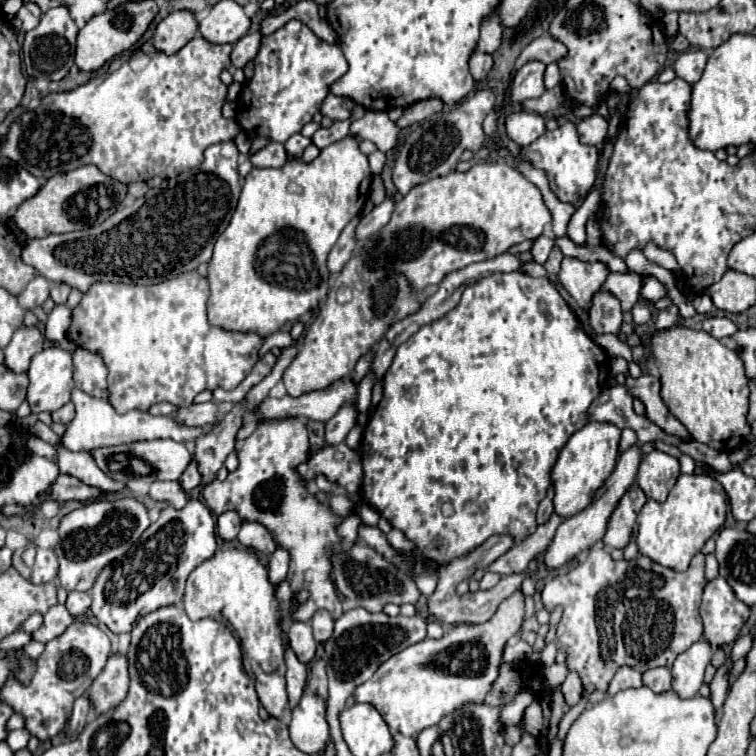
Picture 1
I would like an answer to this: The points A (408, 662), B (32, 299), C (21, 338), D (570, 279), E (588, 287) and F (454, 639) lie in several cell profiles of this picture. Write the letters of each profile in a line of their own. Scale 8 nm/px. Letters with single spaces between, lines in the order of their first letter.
A F
B
C
D E

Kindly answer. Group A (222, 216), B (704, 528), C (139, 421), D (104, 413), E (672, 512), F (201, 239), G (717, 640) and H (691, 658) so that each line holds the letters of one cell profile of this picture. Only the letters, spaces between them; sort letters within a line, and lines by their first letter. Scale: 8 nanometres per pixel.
A F
B E
C D
G
H

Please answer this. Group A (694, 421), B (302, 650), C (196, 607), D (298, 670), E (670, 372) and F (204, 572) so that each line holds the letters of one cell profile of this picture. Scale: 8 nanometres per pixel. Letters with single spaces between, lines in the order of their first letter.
A E
B
C F
D

